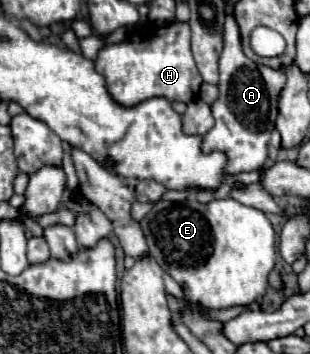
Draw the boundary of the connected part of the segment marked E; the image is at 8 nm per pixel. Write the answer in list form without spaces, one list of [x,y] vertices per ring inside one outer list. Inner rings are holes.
[[[230,197],[212,199],[208,205],[194,199],[180,203],[158,201],[140,225],[154,261],[182,285],[190,301],[196,301],[206,309],[228,309],[234,305],[248,305],[266,293],[268,273],[276,263],[276,235],[268,217],[260,209],[242,205]]]

